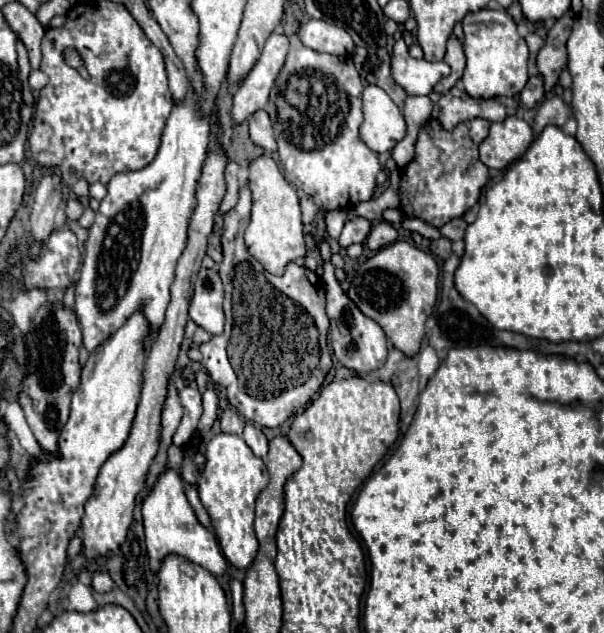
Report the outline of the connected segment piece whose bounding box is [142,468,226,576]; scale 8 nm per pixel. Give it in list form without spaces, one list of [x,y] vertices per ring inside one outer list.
[[[168,468],[160,474],[158,482],[152,486],[148,498],[142,502],[142,518],[144,518],[144,534],[146,534],[146,552],[148,552],[148,566],[152,574],[158,574],[162,560],[170,554],[184,556],[186,560],[202,566],[212,576],[220,576],[226,570],[226,558],[220,552],[218,540],[210,534],[194,516],[186,496],[184,496],[184,482],[180,474]]]

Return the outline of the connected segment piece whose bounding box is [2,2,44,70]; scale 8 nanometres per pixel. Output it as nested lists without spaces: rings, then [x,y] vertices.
[[[10,2],[8,6],[2,8],[2,14],[4,14],[6,22],[10,24],[12,32],[16,32],[18,38],[22,40],[22,44],[26,46],[32,70],[38,70],[38,64],[40,64],[40,40],[44,36],[44,28],[36,20],[36,16],[30,14],[20,2]]]

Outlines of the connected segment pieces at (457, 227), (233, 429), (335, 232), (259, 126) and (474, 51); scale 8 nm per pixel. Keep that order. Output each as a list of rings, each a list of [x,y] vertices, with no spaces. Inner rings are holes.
[[[454,218],[452,222],[448,222],[448,224],[444,224],[442,228],[440,228],[440,232],[442,232],[442,236],[444,238],[448,238],[448,240],[462,240],[464,238],[464,232],[466,232],[466,222],[464,222],[464,218]]]
[[[228,408],[228,410],[224,410],[222,416],[220,416],[220,428],[222,428],[222,432],[226,432],[226,434],[242,436],[244,422],[240,420],[240,414],[236,414],[236,410]]]
[[[330,210],[326,214],[326,230],[328,230],[328,236],[336,240],[340,236],[340,232],[342,232],[344,222],[346,222],[346,210]]]
[[[258,110],[250,120],[250,138],[256,146],[264,148],[264,152],[272,154],[276,152],[276,140],[274,140],[274,130],[272,130],[272,122],[268,118],[268,114],[264,110]]]
[[[478,10],[468,12],[462,20],[464,26],[464,54],[466,70],[462,82],[472,98],[514,98],[528,82],[528,46],[516,32],[516,22],[506,10]]]

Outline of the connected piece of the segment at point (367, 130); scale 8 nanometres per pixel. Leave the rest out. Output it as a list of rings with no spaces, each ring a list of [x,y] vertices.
[[[378,86],[364,88],[364,122],[360,126],[362,142],[374,152],[390,152],[406,134],[406,124],[398,106]]]

